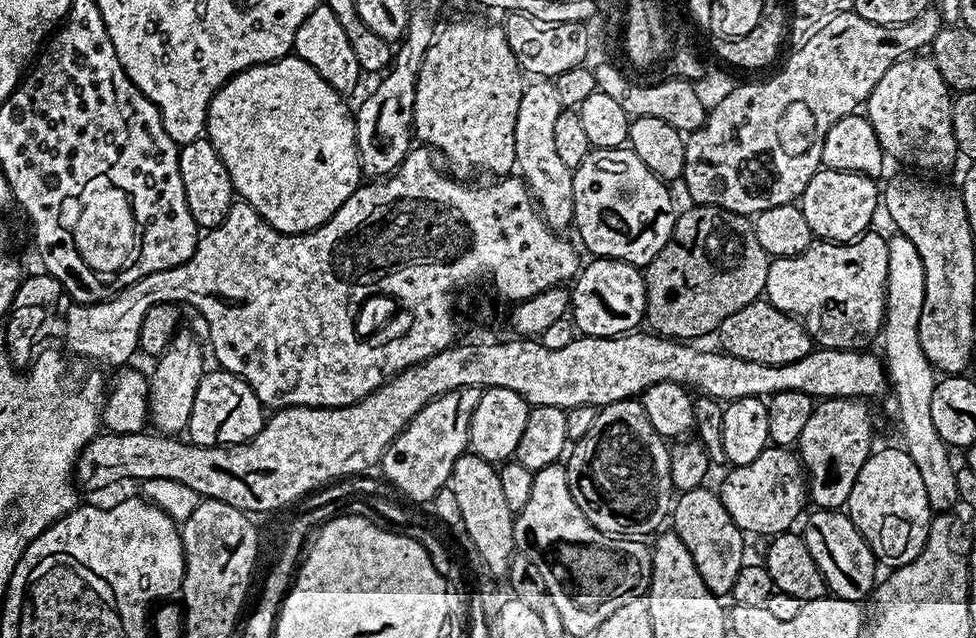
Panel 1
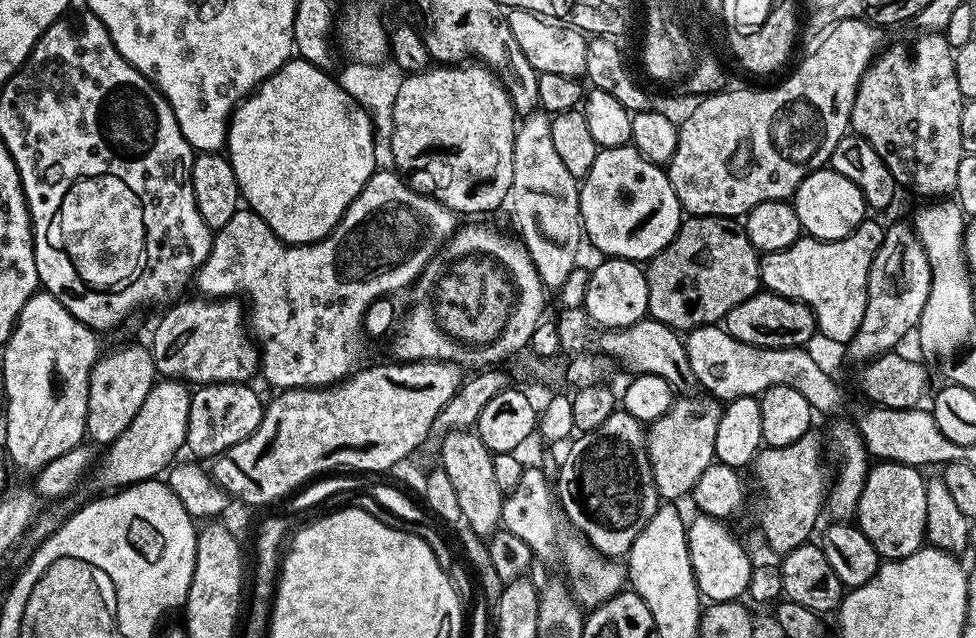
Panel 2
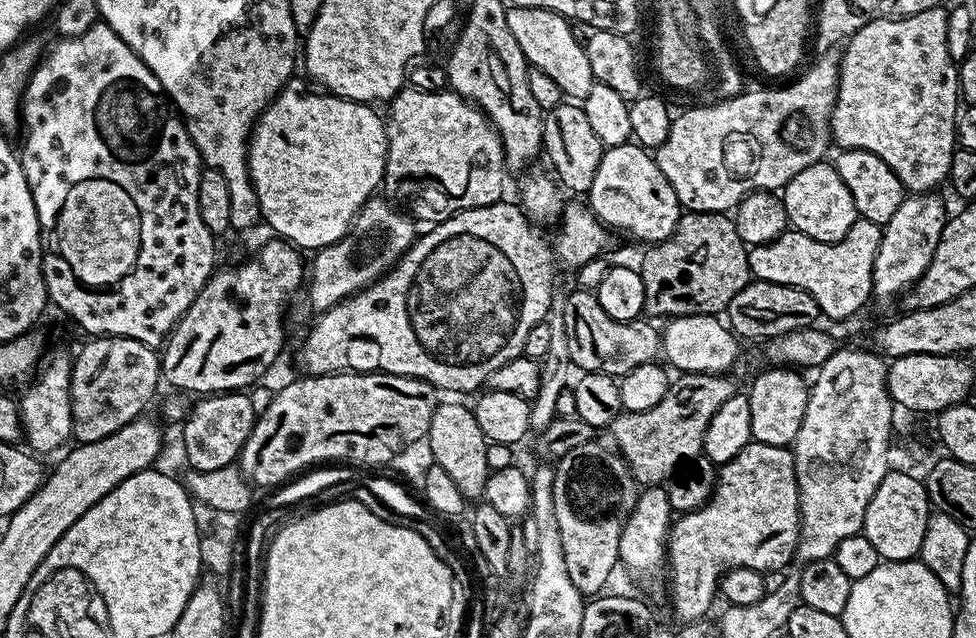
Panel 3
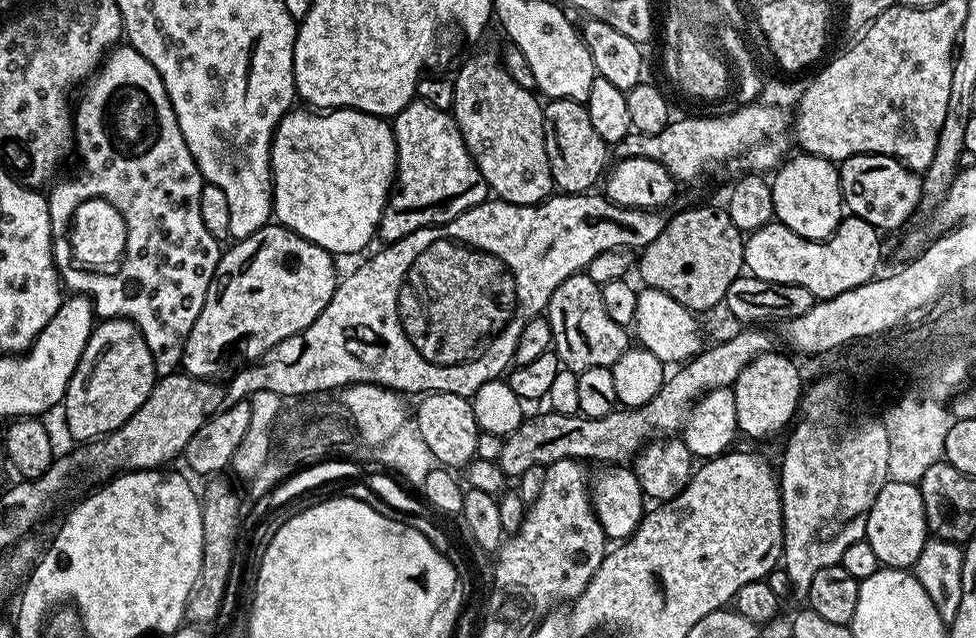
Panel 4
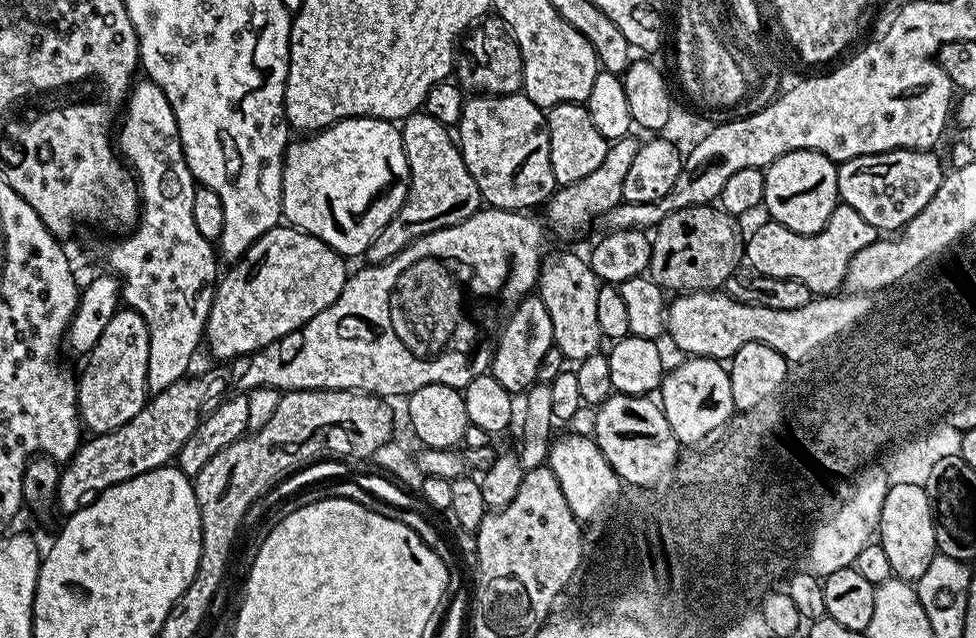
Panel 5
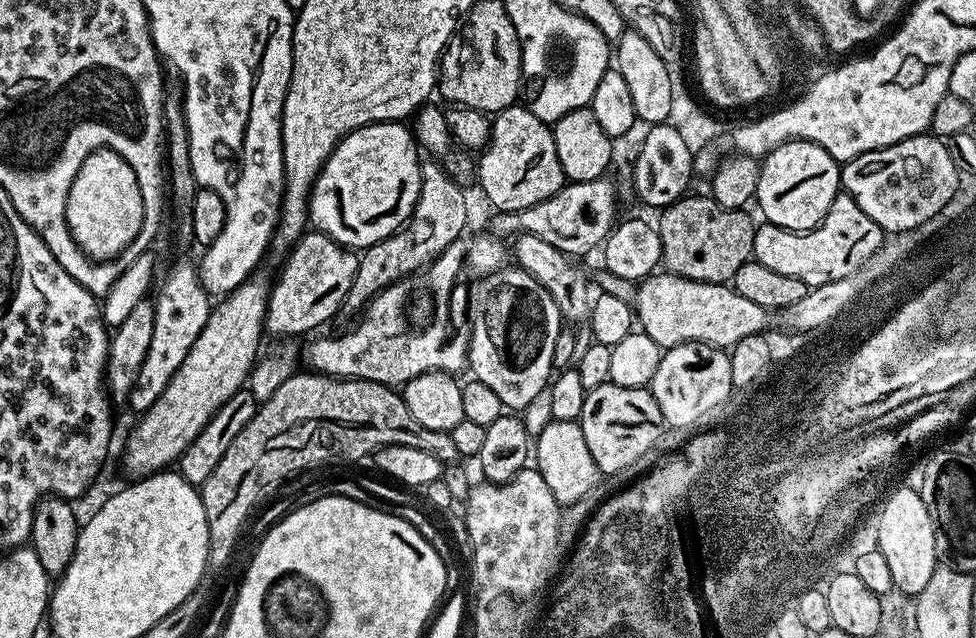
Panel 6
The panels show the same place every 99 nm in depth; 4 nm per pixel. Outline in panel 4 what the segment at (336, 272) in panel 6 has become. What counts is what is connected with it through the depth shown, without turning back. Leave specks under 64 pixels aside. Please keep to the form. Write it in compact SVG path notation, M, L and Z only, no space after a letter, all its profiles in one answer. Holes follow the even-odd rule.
M279 222L263 224L254 230L254 234L231 246L233 248L225 247L220 253L210 290L206 290L206 302L202 302L202 314L198 314L198 322L194 322L194 330L190 330L186 338L182 368L189 376L219 377L223 373L220 371L235 356L245 356L243 359L251 362L266 350L278 346L278 342L306 330L306 326L326 310L338 283L333 253L302 238L297 232L291 232Z

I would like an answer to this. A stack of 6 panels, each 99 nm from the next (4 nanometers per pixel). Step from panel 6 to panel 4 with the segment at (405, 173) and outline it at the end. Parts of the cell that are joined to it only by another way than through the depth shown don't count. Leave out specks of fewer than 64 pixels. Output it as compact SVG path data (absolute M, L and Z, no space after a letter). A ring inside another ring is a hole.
M357 108L296 111L290 110L276 123L276 132L272 136L270 158L272 159L272 210L275 219L291 232L297 232L302 238L322 246L337 257L348 256L351 252L360 252L371 242L372 236L374 240L377 235L380 215L384 213L384 203L388 200L396 179L396 139L392 136L389 121L379 116L372 116L369 112L359 112Z

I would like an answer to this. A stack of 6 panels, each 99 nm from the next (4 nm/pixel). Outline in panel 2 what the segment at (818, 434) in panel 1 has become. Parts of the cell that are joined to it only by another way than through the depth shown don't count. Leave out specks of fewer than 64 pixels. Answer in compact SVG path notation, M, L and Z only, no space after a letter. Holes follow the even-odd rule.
M809 430L798 442L790 442L790 446L770 448L761 447L756 459L750 465L750 473L760 487L760 532L768 539L768 544L777 554L794 550L798 546L809 543L812 531L815 533L816 519L826 508L826 493L830 487L829 477L824 477L824 464L820 461L820 440L815 431Z

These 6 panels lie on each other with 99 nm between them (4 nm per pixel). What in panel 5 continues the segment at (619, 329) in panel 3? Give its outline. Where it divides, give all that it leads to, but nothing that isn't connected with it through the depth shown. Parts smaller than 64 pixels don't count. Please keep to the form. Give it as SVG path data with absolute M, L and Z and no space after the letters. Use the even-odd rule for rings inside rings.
M572 252L547 253L541 260L537 291L540 300L550 314L552 339L570 362L579 362L595 355L604 337L598 326L597 290L600 281L593 273L591 263Z

